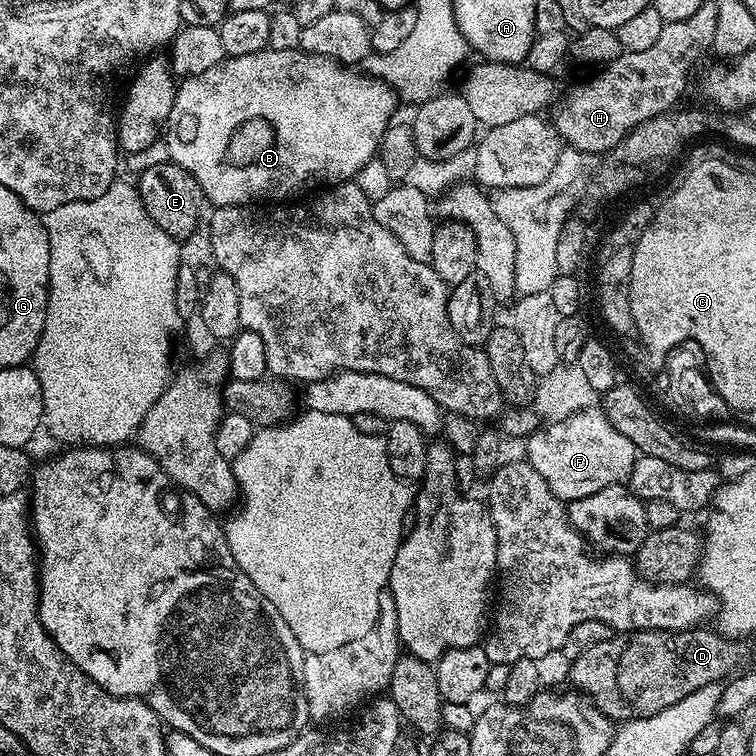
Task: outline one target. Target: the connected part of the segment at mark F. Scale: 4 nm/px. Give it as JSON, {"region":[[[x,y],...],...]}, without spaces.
{"region":[[[600,406],[584,408],[562,421],[545,423],[533,436],[527,437],[526,445],[528,463],[534,466],[534,470],[538,470],[538,474],[542,474],[542,478],[546,478],[546,484],[550,486],[553,494],[565,502],[598,494],[598,490],[606,486],[627,481],[638,455],[634,443],[611,425]]]}

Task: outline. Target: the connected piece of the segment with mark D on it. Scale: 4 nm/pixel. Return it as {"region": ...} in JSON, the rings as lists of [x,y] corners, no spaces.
{"region":[[[701,626],[686,632],[622,632],[612,635],[606,642],[594,642],[594,646],[582,650],[582,654],[571,661],[572,669],[568,672],[572,679],[571,687],[587,696],[602,714],[614,722],[650,718],[666,710],[666,706],[682,702],[686,694],[694,694],[694,690],[699,687],[727,681],[733,673],[745,667],[744,659],[748,656],[749,644],[747,639],[721,636],[719,631],[707,632],[706,629]]]}

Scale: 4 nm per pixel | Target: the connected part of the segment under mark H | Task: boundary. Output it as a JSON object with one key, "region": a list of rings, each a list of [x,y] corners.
{"region":[[[706,2],[690,18],[665,24],[654,46],[637,52],[624,52],[614,62],[603,65],[597,76],[576,84],[564,97],[554,123],[556,133],[569,148],[593,154],[607,154],[620,139],[642,122],[663,112],[671,112],[681,103],[680,95],[688,84],[688,71],[699,56],[709,55],[714,42],[718,11]]]}

